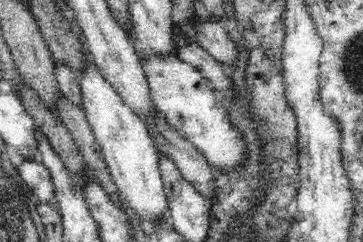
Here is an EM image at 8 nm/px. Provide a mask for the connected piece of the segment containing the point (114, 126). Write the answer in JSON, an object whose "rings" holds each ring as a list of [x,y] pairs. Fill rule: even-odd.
{"rings":[[[86,61],[78,72],[78,77],[82,89],[83,113],[93,128],[109,173],[115,180],[118,196],[124,196],[128,204],[146,220],[164,218],[167,205],[165,186],[159,169],[158,149],[149,135],[148,125],[126,107],[118,92],[106,81],[95,63]]]}

